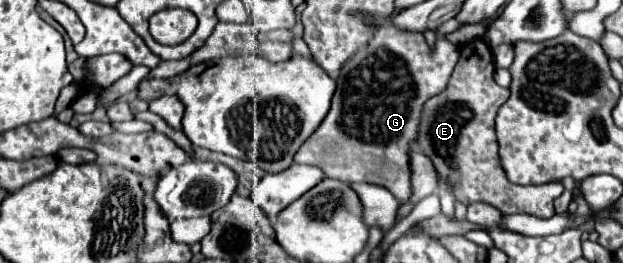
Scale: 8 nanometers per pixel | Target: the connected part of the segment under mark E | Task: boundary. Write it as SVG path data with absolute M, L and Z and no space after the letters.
M471 41L469 45L461 45L461 57L459 63L455 65L449 85L445 91L441 91L439 95L431 97L429 101L425 101L425 109L421 115L421 123L419 123L419 149L431 159L435 171L437 171L437 179L439 181L449 181L449 185L453 185L453 195L457 201L461 201L463 205L471 205L471 203L487 203L493 205L497 209L501 209L503 213L511 215L511 213L529 213L535 217L553 217L555 209L553 209L553 201L563 193L563 185L561 183L545 183L545 185L515 185L511 181L507 181L505 169L499 163L499 153L497 153L497 135L495 135L495 115L497 109L505 103L505 99L509 97L509 89L499 87L493 81L493 55L491 49L485 41Z

